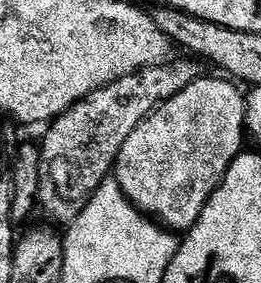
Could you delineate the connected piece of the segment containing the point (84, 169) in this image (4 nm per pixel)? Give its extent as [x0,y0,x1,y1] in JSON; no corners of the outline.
[38,61,200,224]

